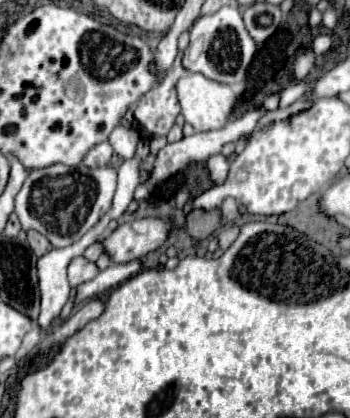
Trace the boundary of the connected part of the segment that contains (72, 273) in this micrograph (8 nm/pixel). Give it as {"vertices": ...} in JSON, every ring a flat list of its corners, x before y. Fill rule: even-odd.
{"vertices":[[84,256,74,258,74,262,70,262,68,266,68,282,70,286,80,286,82,282,92,280,98,274,98,268,94,262,88,262]]}

